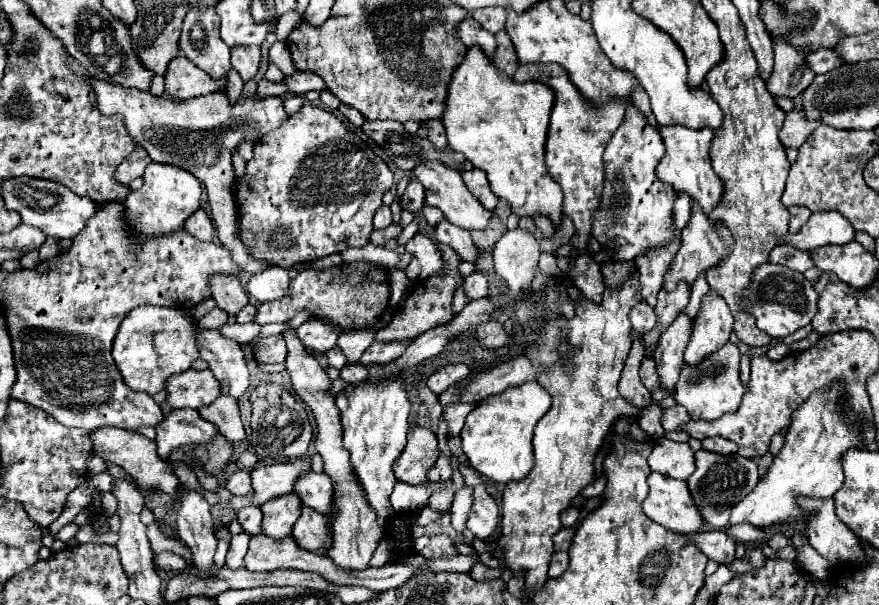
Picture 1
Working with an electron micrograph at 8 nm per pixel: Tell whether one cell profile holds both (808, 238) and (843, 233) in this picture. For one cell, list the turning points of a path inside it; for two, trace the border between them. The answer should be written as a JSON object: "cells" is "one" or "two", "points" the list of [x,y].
{"cells":"one","points":[[827,226]]}

